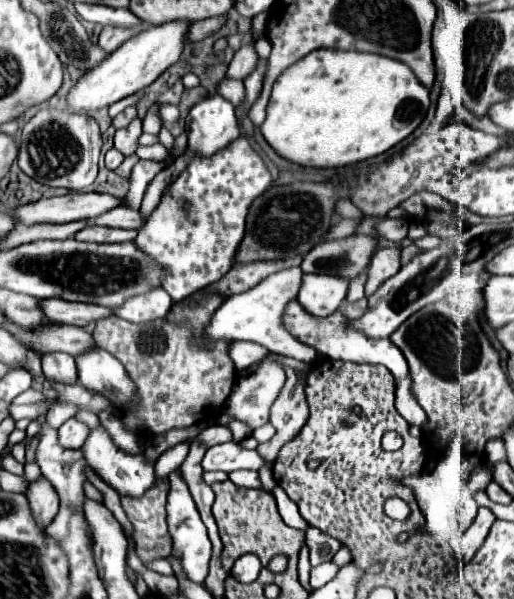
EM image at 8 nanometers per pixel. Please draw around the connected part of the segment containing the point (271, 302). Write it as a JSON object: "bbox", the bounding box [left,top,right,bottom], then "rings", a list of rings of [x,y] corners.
{"bbox":[204,268,316,362],"rings":[[[288,268],[288,270],[282,270],[282,272],[268,276],[266,280],[262,280],[260,284],[256,284],[254,288],[250,288],[242,294],[234,294],[230,298],[226,298],[220,304],[220,308],[212,314],[212,318],[204,330],[204,340],[206,342],[250,340],[250,342],[266,346],[274,354],[282,354],[282,356],[288,356],[288,358],[294,358],[300,362],[314,362],[316,350],[298,342],[282,324],[284,308],[290,300],[296,298],[300,278],[302,278],[300,268]]]}

